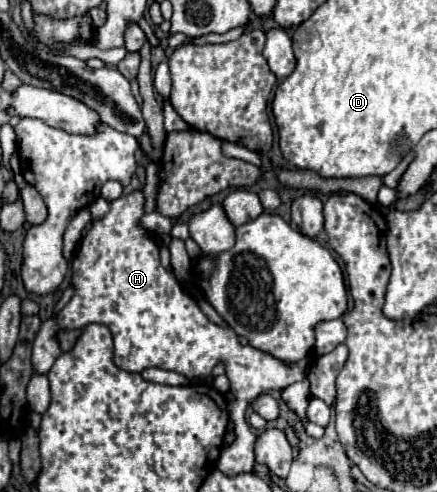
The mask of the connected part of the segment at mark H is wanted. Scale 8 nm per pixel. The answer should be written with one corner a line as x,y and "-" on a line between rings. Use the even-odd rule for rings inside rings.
134,191
130,195
122,195
120,199
112,201
110,211
102,219
92,221
92,229
84,235
80,249
78,249
76,257
72,259
72,285
76,291
74,291
72,299
68,301
68,305
56,317
50,317
42,323
42,327
34,339
34,347
32,347
34,371
48,373
50,367
54,365
56,357
62,355
60,347
56,345
58,331
80,329
80,327
86,327
88,323
104,323
112,331
114,363
130,373
140,373
148,367
160,367
160,369
168,369
168,371
176,371
180,375
186,375
186,379
190,379
190,381
210,379
214,365
218,361
224,361
226,375
230,379
230,389
234,393
234,401
230,403
230,419
236,423
236,427
234,427
236,439
222,451
220,461
218,461
218,469
224,475
254,473
254,463
256,463
254,439
256,439
256,435
252,433
252,429
244,421
244,413
248,409
248,403
266,391
284,389
296,381
302,381
308,375
312,361
310,361
310,357
304,357
298,363
288,365
288,363
272,357
270,353
256,349
256,347
240,345
238,335
230,327
218,327
216,323
212,323
202,313
198,303
188,293
184,293
184,289
180,287
174,273
162,267
158,243
154,241
154,237
146,229
142,229
138,225
142,215
144,215
144,197
142,197
142,191

